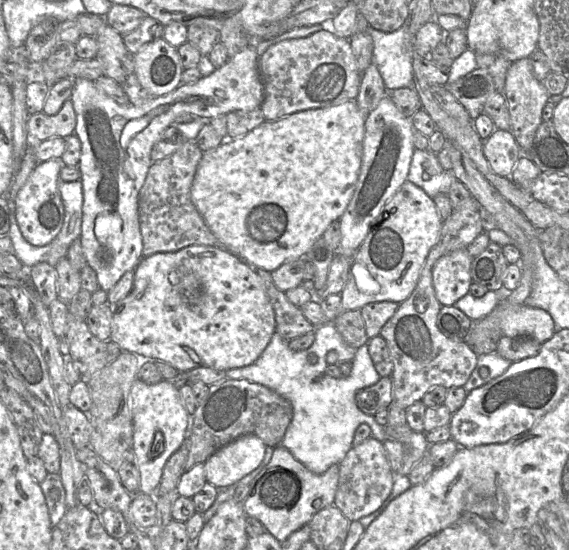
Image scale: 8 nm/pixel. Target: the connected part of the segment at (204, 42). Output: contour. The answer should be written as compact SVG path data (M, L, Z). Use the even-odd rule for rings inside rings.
M197 17L189 21L187 42L195 46L202 56L208 55L220 39L223 17Z

